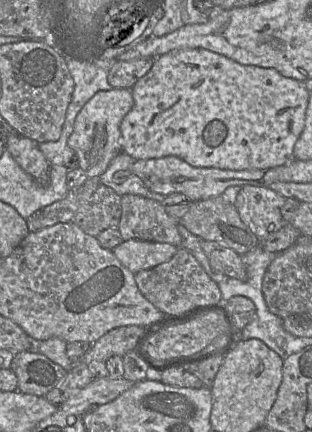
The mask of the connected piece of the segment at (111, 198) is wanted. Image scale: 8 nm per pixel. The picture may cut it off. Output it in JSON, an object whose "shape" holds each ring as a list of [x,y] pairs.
{"shape":[[[93,177],[92,179],[88,178],[82,186],[69,190],[64,199],[37,210],[26,221],[30,232],[37,232],[58,223],[72,223],[86,234],[97,237],[108,228],[117,228],[121,214],[121,197],[103,184],[99,177]]]}

